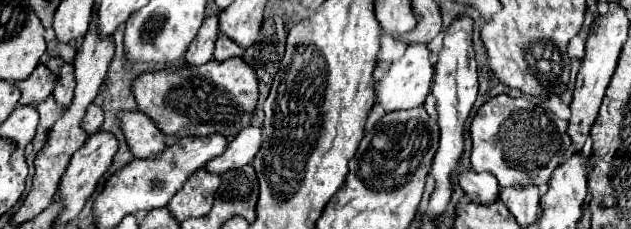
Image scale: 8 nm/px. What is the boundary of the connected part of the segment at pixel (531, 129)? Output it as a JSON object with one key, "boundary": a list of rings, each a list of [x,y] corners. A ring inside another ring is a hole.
{"boundary":[[[499,94],[485,102],[477,110],[469,134],[473,140],[471,166],[475,172],[461,172],[459,186],[465,190],[471,202],[483,206],[497,202],[501,186],[549,184],[553,170],[575,152],[571,150],[571,136],[567,134],[567,120],[557,118],[551,110],[543,108],[541,104],[533,104],[523,96],[511,98]]]}

